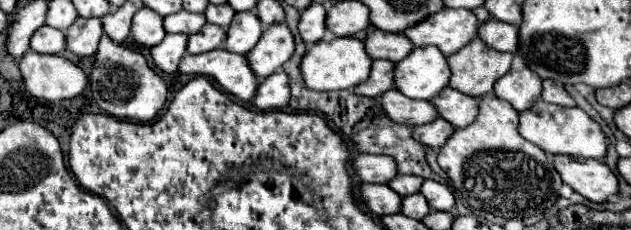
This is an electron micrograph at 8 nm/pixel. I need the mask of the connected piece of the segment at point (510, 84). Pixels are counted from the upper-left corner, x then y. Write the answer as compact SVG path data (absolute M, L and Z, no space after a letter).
M528 69L508 71L502 79L496 81L494 93L498 99L508 101L518 113L522 113L540 99L542 79Z

